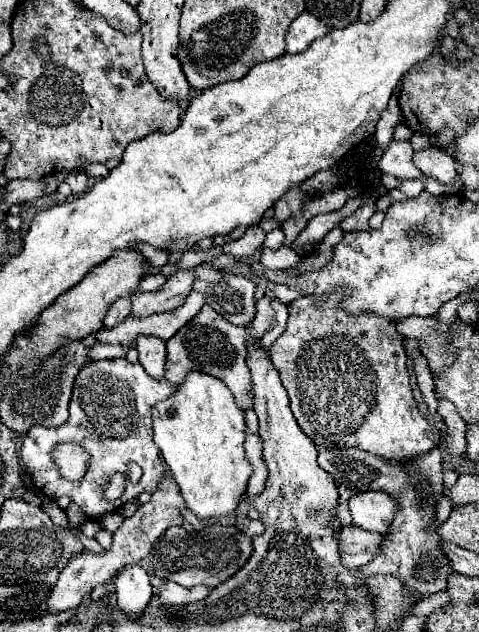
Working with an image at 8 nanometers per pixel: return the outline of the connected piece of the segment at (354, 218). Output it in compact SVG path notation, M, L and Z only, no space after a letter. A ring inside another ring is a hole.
M368 201L362 209L358 209L356 213L352 213L352 215L348 215L342 223L340 223L340 227L344 229L344 231L366 231L370 225L368 225L368 219L372 217L376 213L376 201Z

